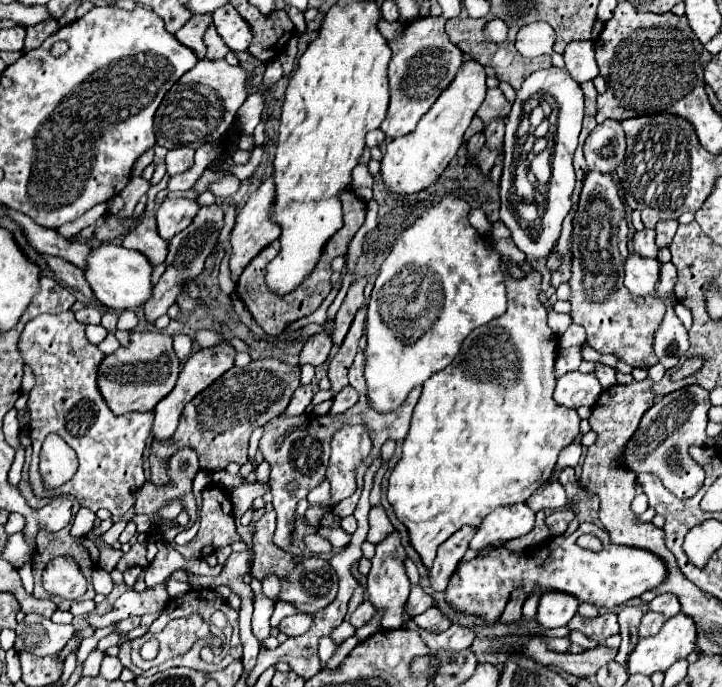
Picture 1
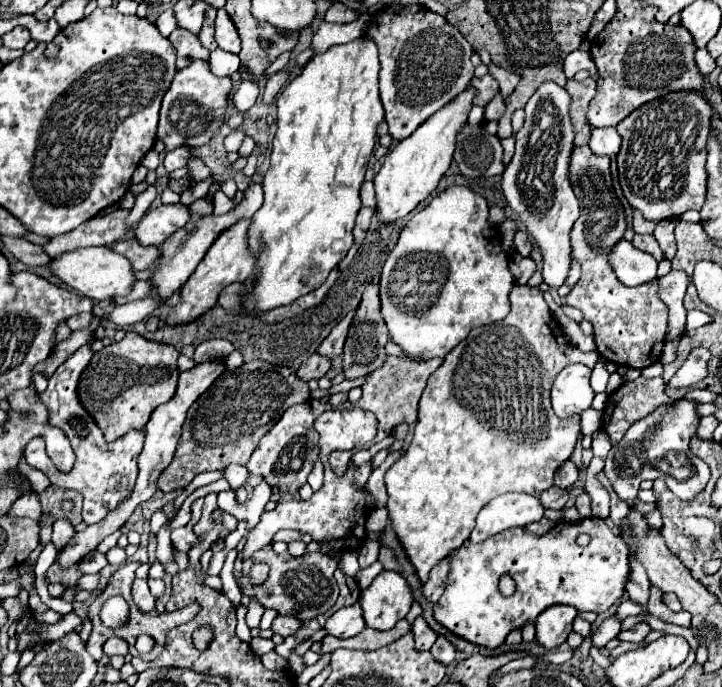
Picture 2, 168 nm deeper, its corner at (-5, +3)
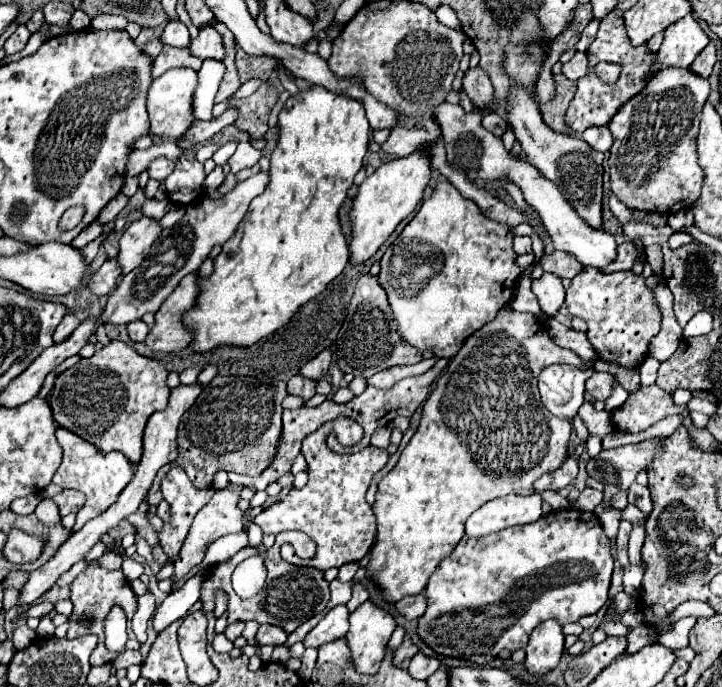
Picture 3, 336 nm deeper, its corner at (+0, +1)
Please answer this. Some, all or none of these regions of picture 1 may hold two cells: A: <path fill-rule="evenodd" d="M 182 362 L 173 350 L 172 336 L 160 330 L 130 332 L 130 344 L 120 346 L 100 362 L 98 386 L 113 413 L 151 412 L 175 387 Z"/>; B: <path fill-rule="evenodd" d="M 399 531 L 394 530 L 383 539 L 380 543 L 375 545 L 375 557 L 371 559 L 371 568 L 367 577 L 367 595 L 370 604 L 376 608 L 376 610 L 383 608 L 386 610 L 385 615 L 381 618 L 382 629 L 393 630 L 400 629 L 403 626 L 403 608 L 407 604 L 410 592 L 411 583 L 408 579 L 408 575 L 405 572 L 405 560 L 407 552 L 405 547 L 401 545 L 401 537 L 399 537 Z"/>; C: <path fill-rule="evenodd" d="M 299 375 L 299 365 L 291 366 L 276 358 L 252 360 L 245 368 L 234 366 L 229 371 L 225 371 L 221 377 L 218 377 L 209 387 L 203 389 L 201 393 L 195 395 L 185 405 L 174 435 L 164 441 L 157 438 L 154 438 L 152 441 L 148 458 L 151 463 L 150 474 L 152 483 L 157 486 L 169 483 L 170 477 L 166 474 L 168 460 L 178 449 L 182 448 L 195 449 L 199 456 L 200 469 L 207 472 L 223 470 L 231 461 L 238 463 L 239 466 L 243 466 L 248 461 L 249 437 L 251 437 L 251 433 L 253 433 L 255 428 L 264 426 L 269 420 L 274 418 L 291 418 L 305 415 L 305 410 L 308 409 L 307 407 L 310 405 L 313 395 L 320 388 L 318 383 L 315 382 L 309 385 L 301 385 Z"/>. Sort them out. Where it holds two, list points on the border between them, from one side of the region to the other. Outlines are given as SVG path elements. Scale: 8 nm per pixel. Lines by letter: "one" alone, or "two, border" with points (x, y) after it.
A: one
B: one
C: two, border (299, 383), (288, 400), (278, 417)

